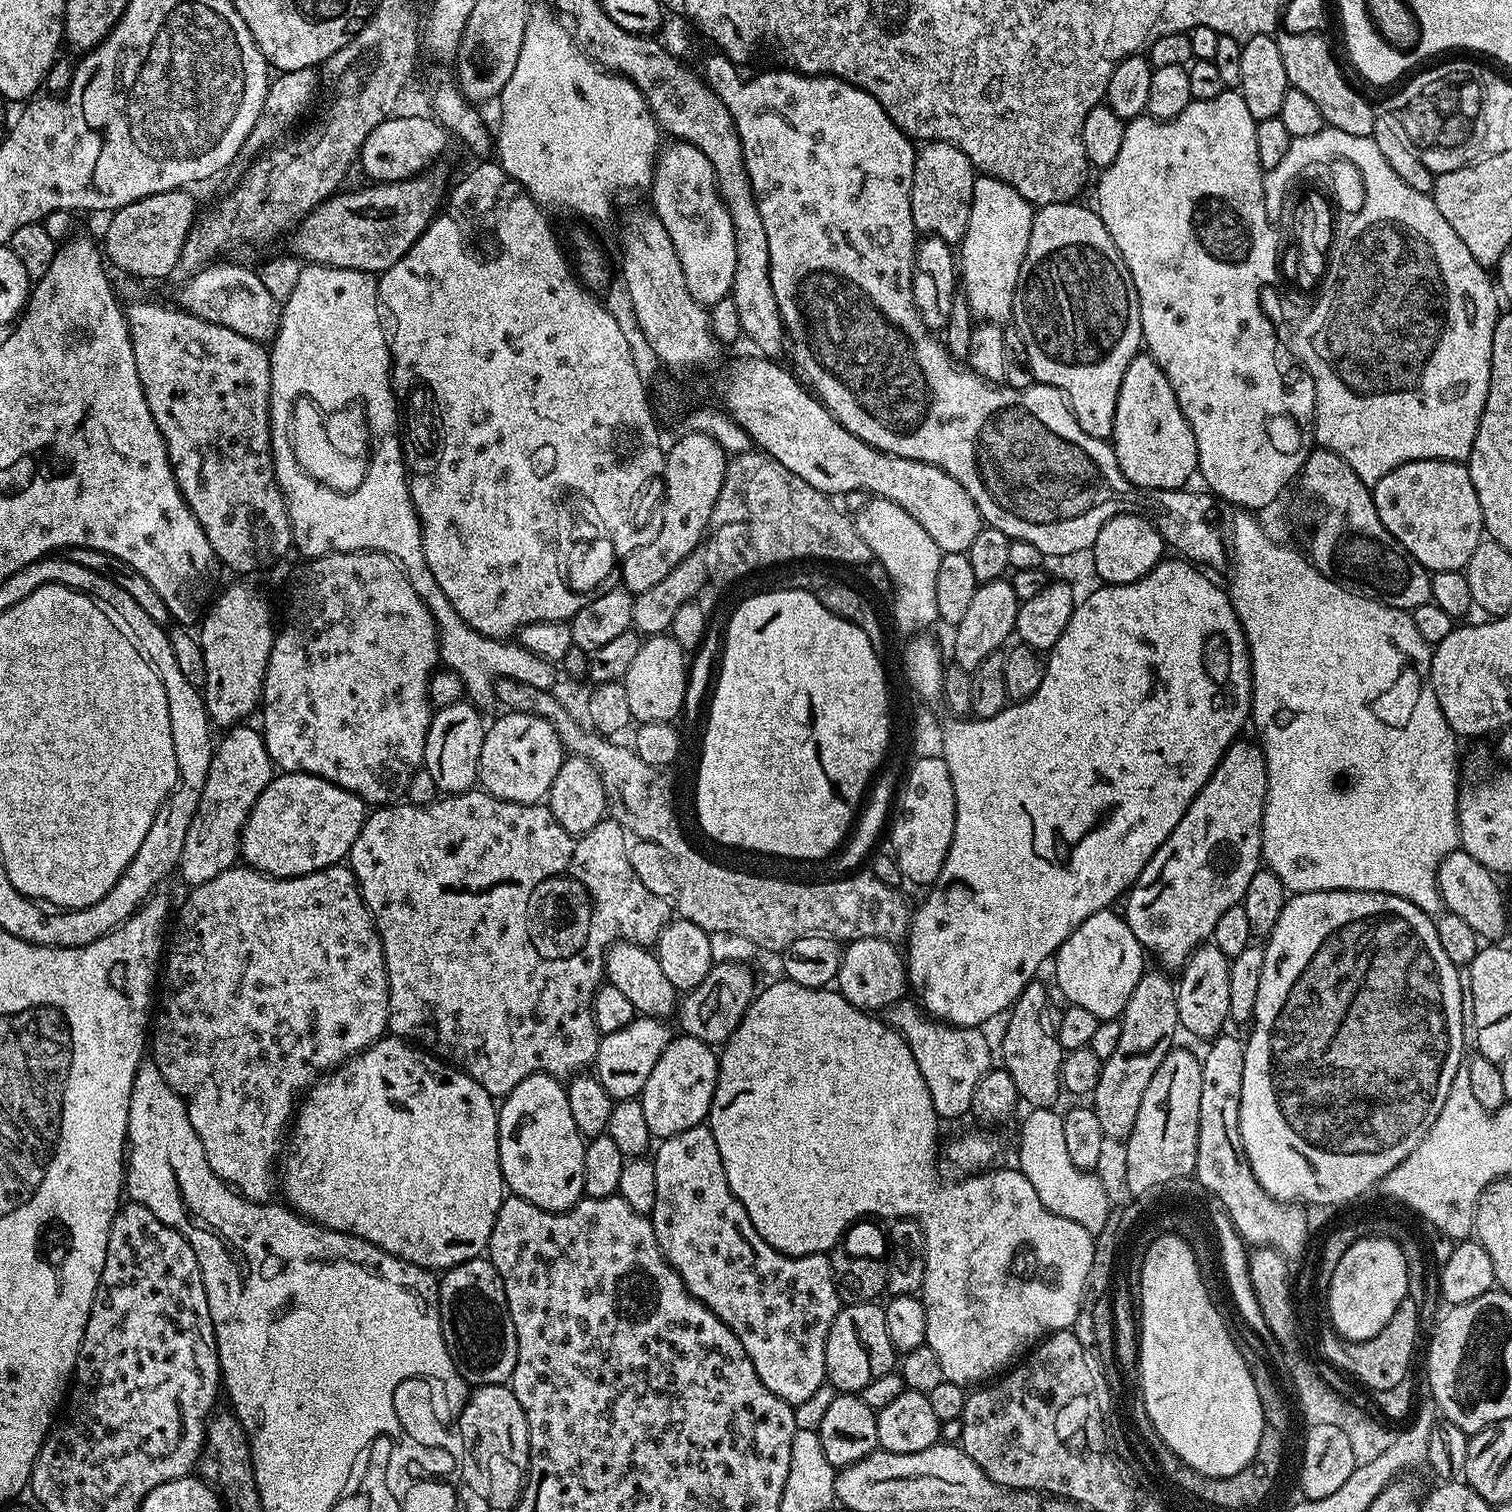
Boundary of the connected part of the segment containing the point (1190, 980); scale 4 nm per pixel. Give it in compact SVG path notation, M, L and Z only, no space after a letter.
M1205 942L1192 951L1192 957L1184 965L1179 976L1176 997L1180 1028L1192 1036L1215 1038L1221 1035L1223 1028L1220 1027L1230 1020L1230 957L1222 954L1216 944Z

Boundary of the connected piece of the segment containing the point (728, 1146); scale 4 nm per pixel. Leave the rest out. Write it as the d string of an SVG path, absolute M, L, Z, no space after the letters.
M787 978L779 979L769 988L761 987L757 991L742 1022L738 1022L734 1034L722 1045L722 1051L718 1056L716 1089L706 1121L714 1134L714 1142L718 1142L718 1154L722 1154L722 1170L726 1170L726 1182L738 1198L738 1202L742 1202L746 1214L750 1214L754 1230L758 1230L758 1234L762 1234L766 1243L774 1246L774 1250L782 1254L815 1256L831 1253L839 1245L844 1233L861 1218L888 1216L887 1218L917 1220L924 1231L926 1258L926 1278L922 1289L926 1310L926 1342L930 1350L938 1354L945 1380L955 1384L976 1386L981 1382L991 1381L999 1377L1009 1366L1015 1365L1016 1356L1023 1357L1045 1336L1071 1329L1080 1313L1084 1289L1088 1286L1088 1275L1094 1267L1094 1237L1082 1226L1078 1226L1078 1222L1070 1222L1070 1218L1062 1218L1046 1210L1046 1206L1042 1206L1041 1200L1038 1199L1034 1186L1030 1186L1027 1178L1015 1167L996 1166L991 1170L965 1175L965 1180L943 1184L940 1181L940 1172L936 1169L936 1151L939 1148L941 1151L942 1148L942 1120L936 1114L930 1090L926 1086L926 1078L922 1078L922 1070L918 1070L918 1062L914 1062L914 1054L904 1037L883 1019L846 1002L846 998L838 990L828 986L807 988Z

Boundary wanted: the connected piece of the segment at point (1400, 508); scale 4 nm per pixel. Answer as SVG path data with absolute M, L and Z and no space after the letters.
M1411 460L1387 472L1370 491L1382 526L1429 573L1467 569L1470 554L1478 550L1485 535L1482 506L1478 506L1467 463Z

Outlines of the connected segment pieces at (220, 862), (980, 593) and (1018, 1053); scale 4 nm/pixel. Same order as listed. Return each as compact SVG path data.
M233 726L223 733L224 741L215 745L206 786L196 807L190 830L182 842L178 876L195 886L218 878L226 870L237 867L240 855L240 835L262 790L274 778L274 765L259 731L248 726Z
M1001 578L977 583L974 598L970 601L966 615L962 617L962 622L954 626L956 641L952 644L952 652L956 655L955 665L973 673L987 656L1001 651L1009 643L1008 635L1011 637L1016 631L1016 615L1021 603L1014 594L1011 579Z
M1040 982L1027 984L1016 1003L1007 1013L1008 1025L998 1044L998 1052L1004 1055L1002 1066L1014 1078L1021 1101L1032 1108L1051 1108L1062 1096L1060 1067L1066 1055L1058 1042L1053 1025L1048 1025L1048 992Z

